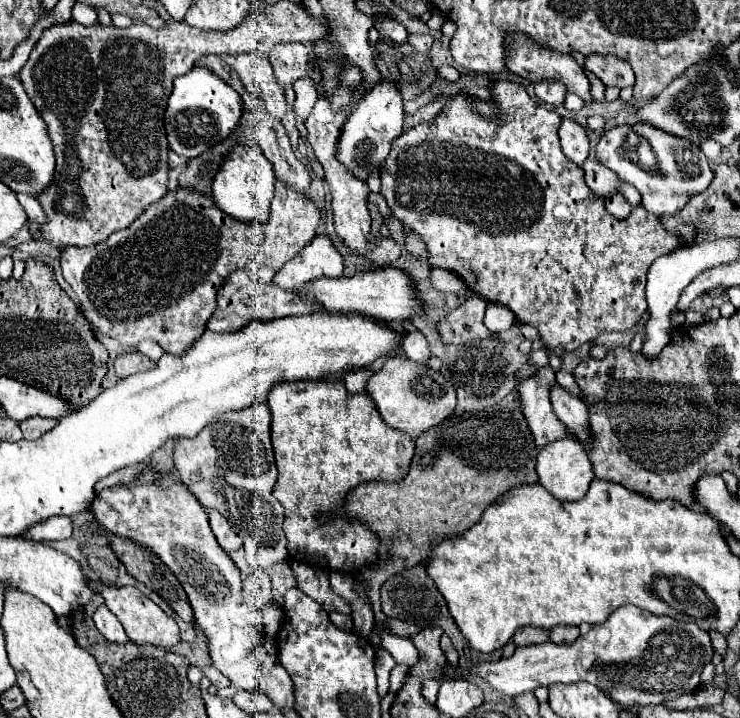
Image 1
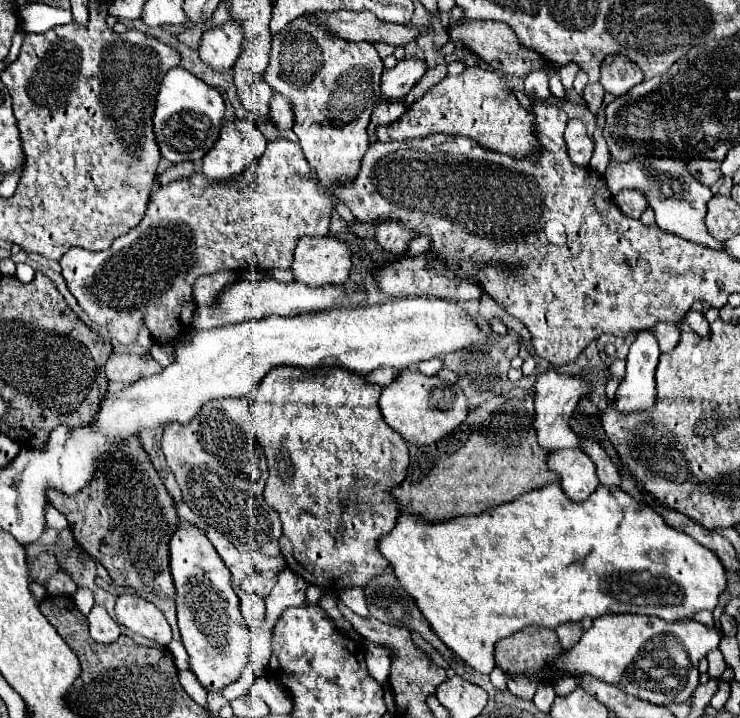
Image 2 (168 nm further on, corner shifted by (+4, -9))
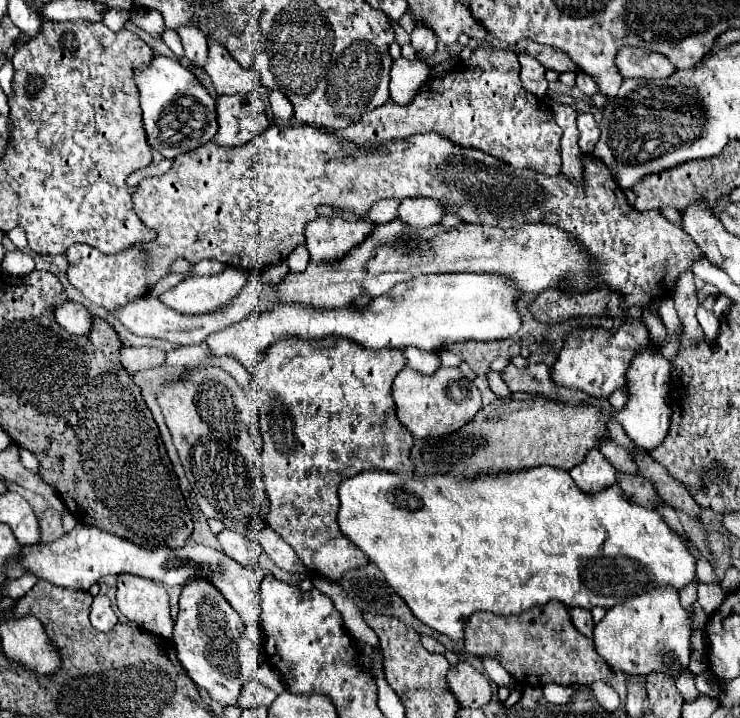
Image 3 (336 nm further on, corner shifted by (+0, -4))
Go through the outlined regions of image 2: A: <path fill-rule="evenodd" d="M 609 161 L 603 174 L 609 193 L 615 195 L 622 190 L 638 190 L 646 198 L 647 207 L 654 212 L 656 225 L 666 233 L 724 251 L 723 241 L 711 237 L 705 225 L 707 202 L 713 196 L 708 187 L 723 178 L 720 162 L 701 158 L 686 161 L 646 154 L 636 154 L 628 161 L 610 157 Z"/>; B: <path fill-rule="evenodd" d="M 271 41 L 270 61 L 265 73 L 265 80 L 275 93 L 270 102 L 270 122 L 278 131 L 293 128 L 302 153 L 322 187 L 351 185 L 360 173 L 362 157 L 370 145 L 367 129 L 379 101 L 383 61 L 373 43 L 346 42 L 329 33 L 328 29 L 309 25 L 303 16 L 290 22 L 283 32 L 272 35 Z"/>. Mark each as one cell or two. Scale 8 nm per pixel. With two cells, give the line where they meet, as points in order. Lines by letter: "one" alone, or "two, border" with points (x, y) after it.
A: two, border (688, 161), (687, 166), (689, 170), (707, 187)
B: two, border (275, 93), (278, 92), (285, 97), (293, 106), (293, 127)

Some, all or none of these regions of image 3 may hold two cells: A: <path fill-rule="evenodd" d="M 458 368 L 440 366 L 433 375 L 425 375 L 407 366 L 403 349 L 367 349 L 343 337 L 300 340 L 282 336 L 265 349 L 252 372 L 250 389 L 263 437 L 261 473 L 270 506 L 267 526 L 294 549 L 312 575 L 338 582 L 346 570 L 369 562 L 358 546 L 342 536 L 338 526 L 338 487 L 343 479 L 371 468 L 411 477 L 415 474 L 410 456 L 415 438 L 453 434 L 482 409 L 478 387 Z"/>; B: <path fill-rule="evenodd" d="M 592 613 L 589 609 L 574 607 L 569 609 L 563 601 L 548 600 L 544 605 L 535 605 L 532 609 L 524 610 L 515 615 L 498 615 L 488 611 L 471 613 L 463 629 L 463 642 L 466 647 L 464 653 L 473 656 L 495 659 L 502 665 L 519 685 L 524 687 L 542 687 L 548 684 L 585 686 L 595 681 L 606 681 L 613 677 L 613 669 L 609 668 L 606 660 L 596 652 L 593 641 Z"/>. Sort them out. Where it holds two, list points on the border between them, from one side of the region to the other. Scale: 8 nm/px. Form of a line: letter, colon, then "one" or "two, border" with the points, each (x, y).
A: two, border (406, 365), (393, 379), (391, 389), (397, 417), (414, 438)
B: two, border (569, 609), (571, 622), (581, 632), (592, 638)

